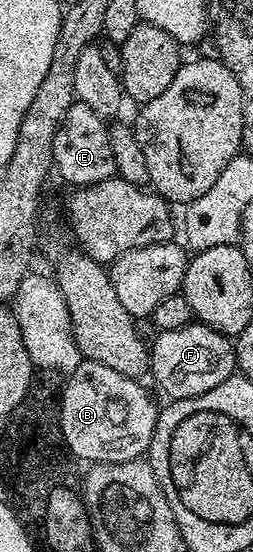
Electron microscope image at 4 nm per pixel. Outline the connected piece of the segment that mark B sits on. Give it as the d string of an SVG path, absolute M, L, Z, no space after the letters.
M81 359L68 382L64 426L78 454L122 463L137 461L149 451L159 409L141 381L122 376L99 361Z

